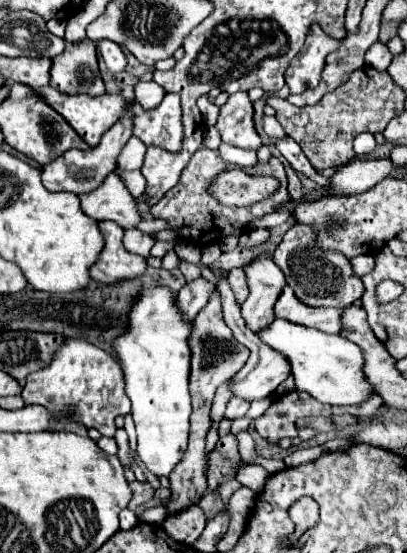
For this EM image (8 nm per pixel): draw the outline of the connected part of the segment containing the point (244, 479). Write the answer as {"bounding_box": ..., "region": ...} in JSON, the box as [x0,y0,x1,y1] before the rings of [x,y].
{"bounding_box":[236,465,272,493],"region":[[[250,465],[250,467],[244,467],[244,469],[240,469],[238,471],[238,475],[236,475],[236,479],[242,483],[242,485],[246,485],[246,487],[250,487],[254,493],[262,493],[264,491],[264,485],[266,485],[266,481],[270,479],[272,475],[264,469],[264,467],[260,467],[260,465]]]}

